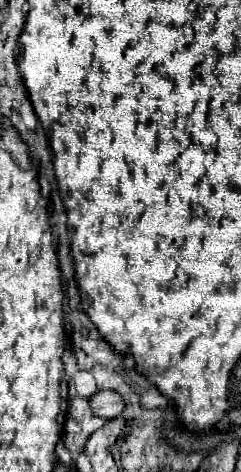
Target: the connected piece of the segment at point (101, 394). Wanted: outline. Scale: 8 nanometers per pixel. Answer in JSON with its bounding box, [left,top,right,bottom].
[88,391,126,419]

